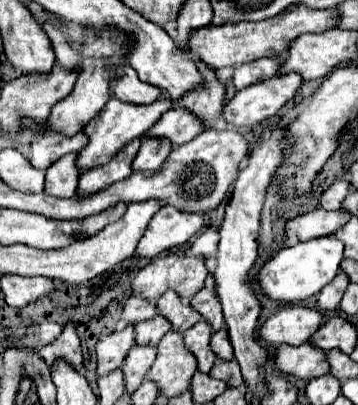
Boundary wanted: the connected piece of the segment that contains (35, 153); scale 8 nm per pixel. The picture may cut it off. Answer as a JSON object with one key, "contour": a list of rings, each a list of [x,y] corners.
{"contour":[[[45,133],[43,137],[35,137],[35,141],[31,141],[27,161],[35,169],[45,171],[49,165],[53,165],[63,155],[79,153],[85,145],[87,145],[87,135],[85,133],[77,133],[75,137],[63,137],[63,135]]]}

